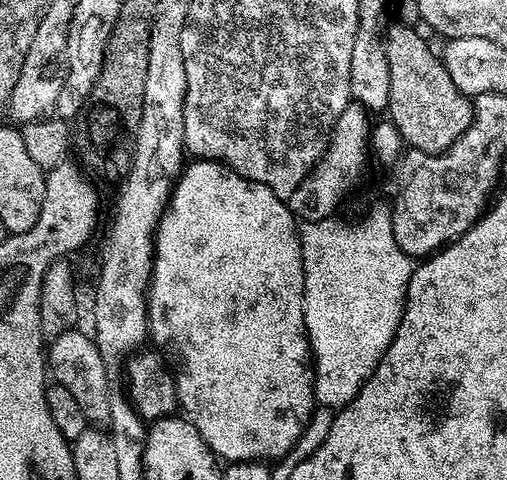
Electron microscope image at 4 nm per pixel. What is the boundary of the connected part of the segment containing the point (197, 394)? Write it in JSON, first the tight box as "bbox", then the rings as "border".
{"bbox":[148,159,318,462],"border":[[[193,159],[181,171],[170,193],[168,207],[160,215],[156,226],[152,276],[148,279],[148,335],[151,343],[161,353],[173,356],[180,365],[175,365],[176,398],[183,415],[202,434],[202,438],[224,462],[259,460],[276,462],[283,458],[306,430],[312,412],[318,407],[314,394],[314,365],[312,347],[308,344],[308,331],[304,321],[304,267],[297,217],[285,201],[279,200],[266,186],[238,175],[233,168],[218,160]]]}

